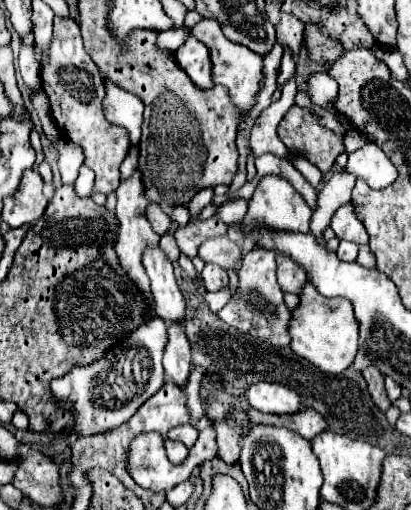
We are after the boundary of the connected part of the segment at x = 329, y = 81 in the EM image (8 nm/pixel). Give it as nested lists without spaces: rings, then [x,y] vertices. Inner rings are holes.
[[[314,73],[314,75],[310,77],[308,85],[310,85],[310,99],[312,99],[316,105],[320,105],[320,107],[332,111],[334,115],[338,115],[338,113],[328,105],[328,103],[336,97],[336,93],[338,93],[336,81],[334,81],[332,77],[328,77],[328,73]]]

